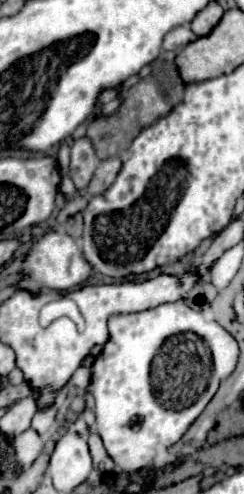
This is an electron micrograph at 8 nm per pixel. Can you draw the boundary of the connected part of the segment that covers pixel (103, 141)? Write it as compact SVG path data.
M162 51L158 55L158 59L150 63L152 71L148 77L142 77L132 89L128 89L124 109L120 109L120 113L116 117L112 117L112 121L100 121L100 117L96 117L92 123L88 123L86 135L92 137L98 159L116 155L118 149L130 145L130 141L136 137L136 133L140 133L140 129L144 129L144 127L152 125L156 119L164 117L164 113L168 113L168 109L172 109L172 105L176 105L180 101L182 91L184 91L184 81L180 79L176 65L174 63L170 65L170 61L166 61L164 55L166 53Z

